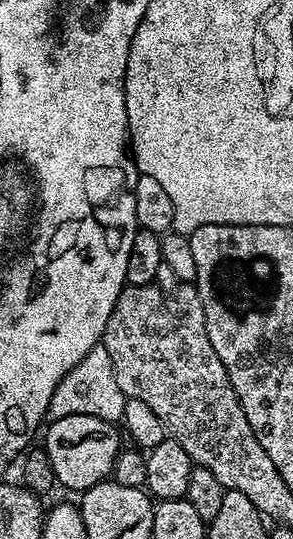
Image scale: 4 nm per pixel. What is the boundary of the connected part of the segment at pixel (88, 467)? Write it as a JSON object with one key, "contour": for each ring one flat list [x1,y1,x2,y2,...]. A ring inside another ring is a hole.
{"contour":[[66,416,53,420,45,428,44,450,48,461,52,461,54,477,59,488,81,493,97,483,107,482,114,474,114,462,118,452,123,450,124,439,113,422,92,416]]}

